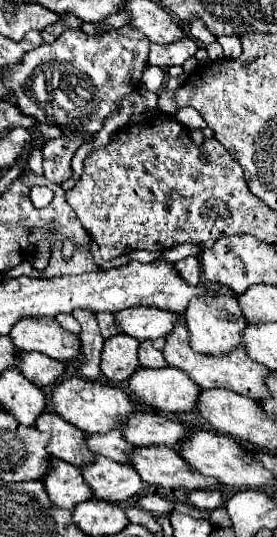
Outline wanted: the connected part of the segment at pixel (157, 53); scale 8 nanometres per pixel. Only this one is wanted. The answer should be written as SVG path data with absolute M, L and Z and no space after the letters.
M190 37L176 41L176 43L168 43L168 45L152 43L150 45L150 65L162 67L162 69L172 67L172 65L184 65L184 61L194 57L196 51L198 51L198 45Z

